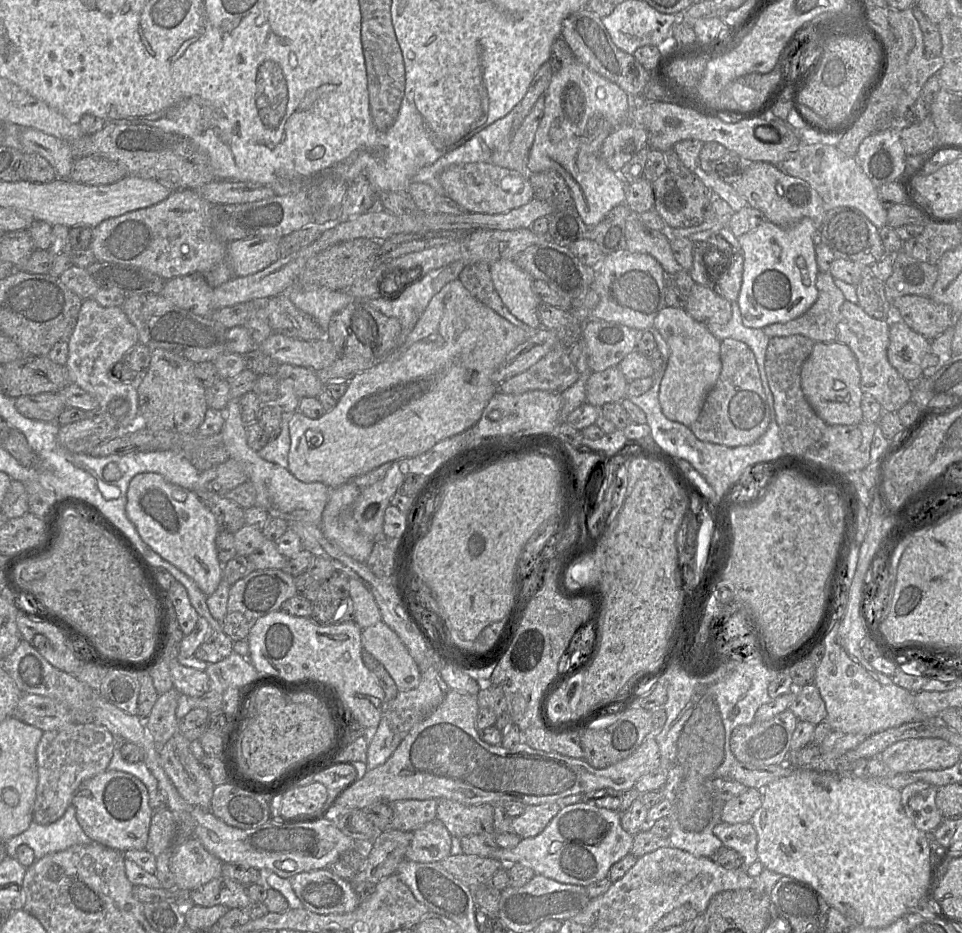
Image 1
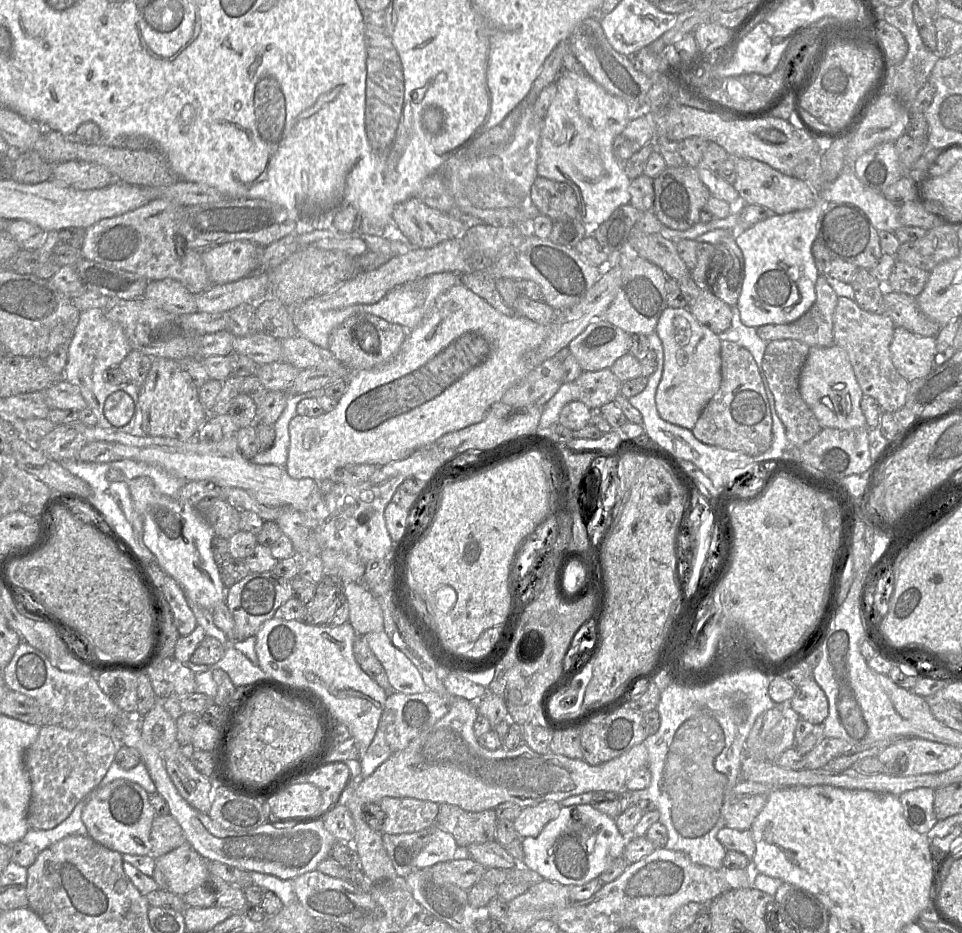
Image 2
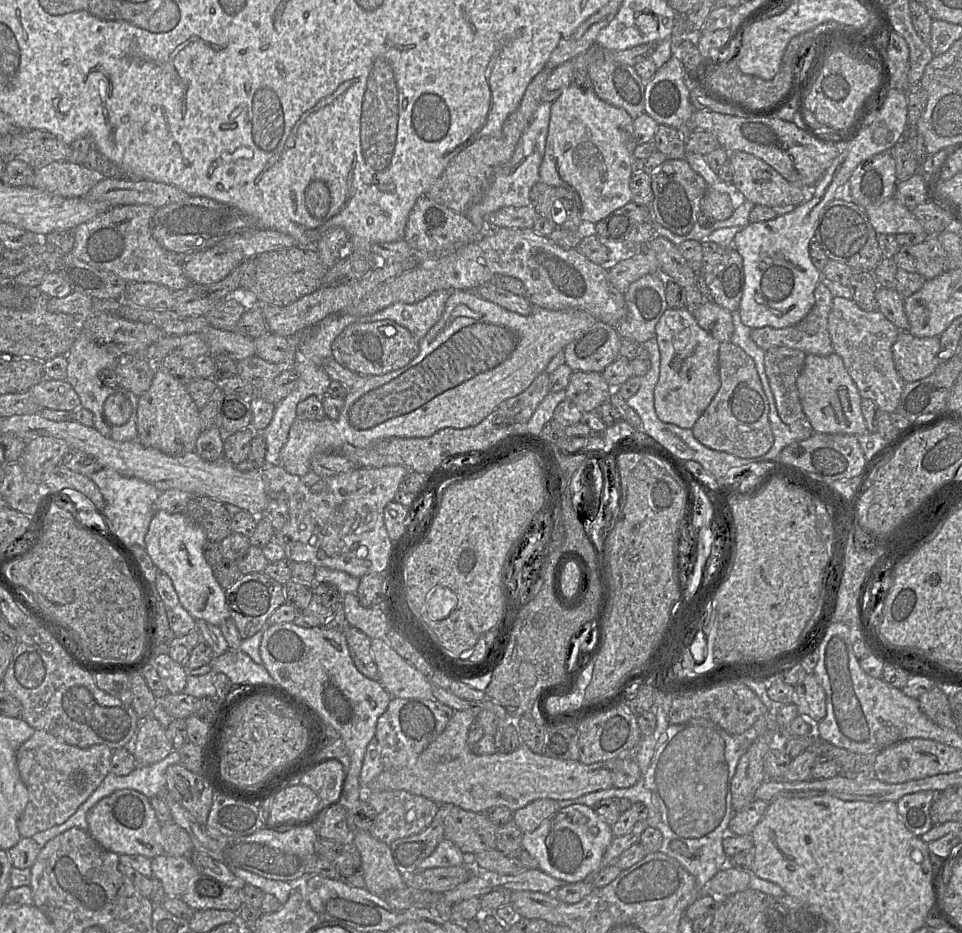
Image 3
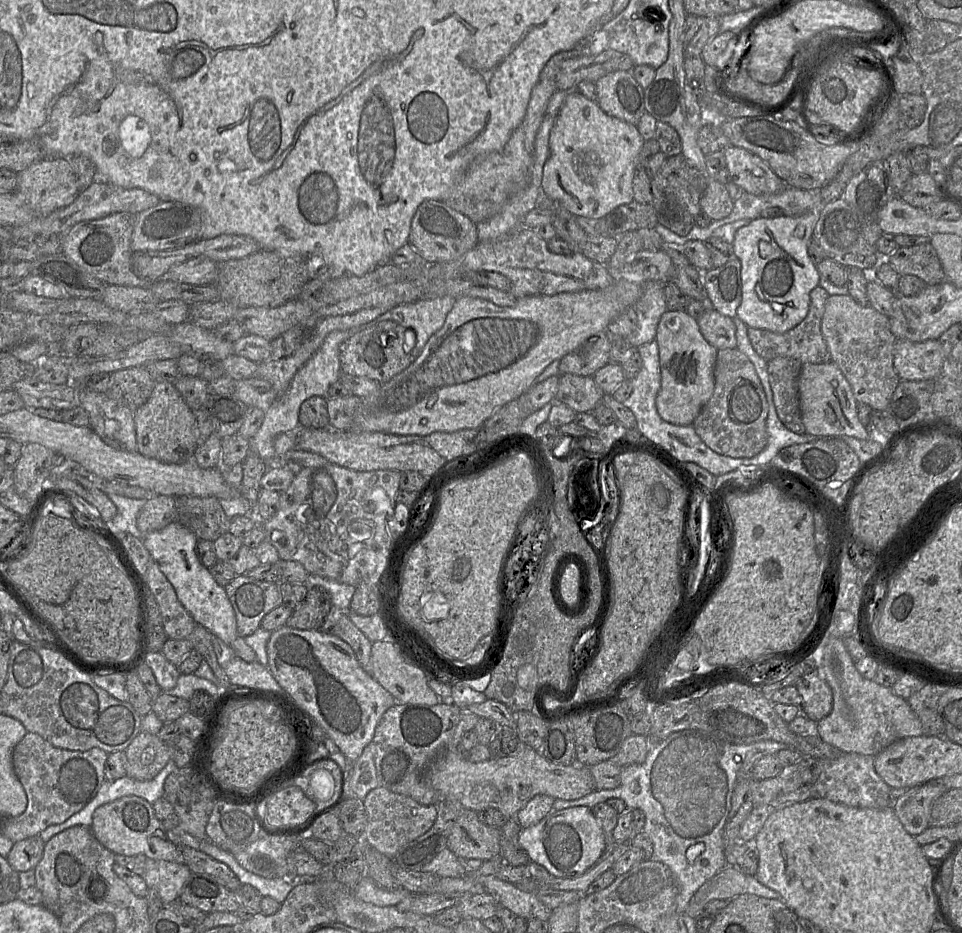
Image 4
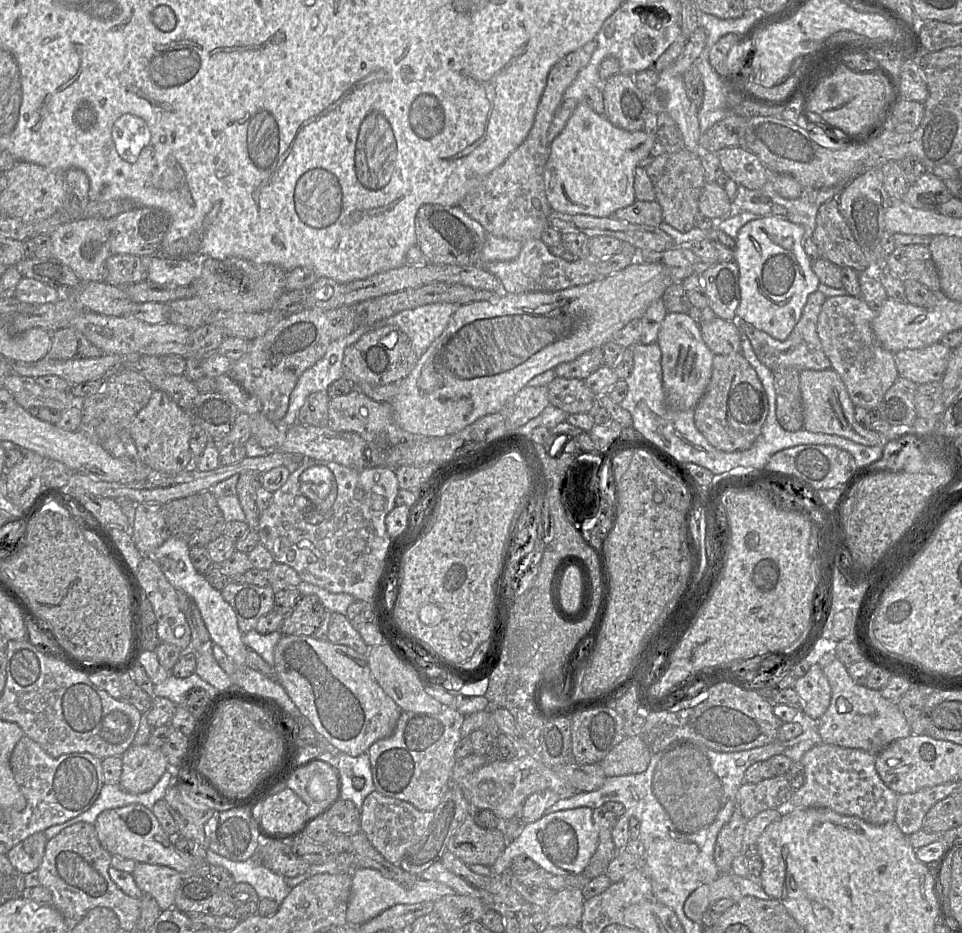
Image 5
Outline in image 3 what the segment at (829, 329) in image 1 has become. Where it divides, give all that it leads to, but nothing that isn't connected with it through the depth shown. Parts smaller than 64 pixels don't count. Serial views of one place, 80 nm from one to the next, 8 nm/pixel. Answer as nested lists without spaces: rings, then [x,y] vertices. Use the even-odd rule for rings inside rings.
[[[818,283],[814,290],[815,304],[810,312],[797,324],[787,328],[763,327],[751,330],[751,338],[765,352],[771,348],[787,347],[797,349],[806,355],[826,356],[834,352],[828,331],[828,316],[834,298],[831,291]]]

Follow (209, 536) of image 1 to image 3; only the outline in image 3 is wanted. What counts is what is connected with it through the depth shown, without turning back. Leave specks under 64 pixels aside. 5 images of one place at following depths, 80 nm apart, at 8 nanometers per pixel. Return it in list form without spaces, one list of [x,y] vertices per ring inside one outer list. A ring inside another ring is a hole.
[[[157,511],[145,535],[145,550],[157,569],[169,576],[180,604],[192,618],[219,626],[230,617],[230,611],[225,590],[204,558],[203,545],[206,541],[204,531],[183,513]]]

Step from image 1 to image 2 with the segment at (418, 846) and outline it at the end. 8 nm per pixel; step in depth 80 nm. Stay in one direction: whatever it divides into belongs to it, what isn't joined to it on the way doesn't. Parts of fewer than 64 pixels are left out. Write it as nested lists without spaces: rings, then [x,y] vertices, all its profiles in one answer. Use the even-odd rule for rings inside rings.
[[[435,823],[430,841],[415,859],[415,868],[430,868],[437,863],[453,860],[457,847],[454,837]]]

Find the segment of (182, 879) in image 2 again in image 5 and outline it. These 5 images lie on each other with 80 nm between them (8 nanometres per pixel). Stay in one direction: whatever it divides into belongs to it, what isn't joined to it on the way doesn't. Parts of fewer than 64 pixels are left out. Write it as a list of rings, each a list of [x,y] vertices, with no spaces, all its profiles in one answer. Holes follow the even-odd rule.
[[[137,863],[132,876],[143,894],[151,895],[161,911],[174,908],[175,893],[183,875],[163,865]]]

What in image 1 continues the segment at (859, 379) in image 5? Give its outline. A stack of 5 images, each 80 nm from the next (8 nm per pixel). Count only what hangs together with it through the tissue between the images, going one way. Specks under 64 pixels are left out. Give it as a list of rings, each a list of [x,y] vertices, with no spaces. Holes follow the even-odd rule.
[[[845,301],[841,306],[837,325],[837,341],[846,344],[855,354],[864,394],[873,396],[884,412],[897,412],[911,399],[912,384],[905,380],[890,364],[887,356],[890,320],[880,320],[868,315],[859,304]]]

